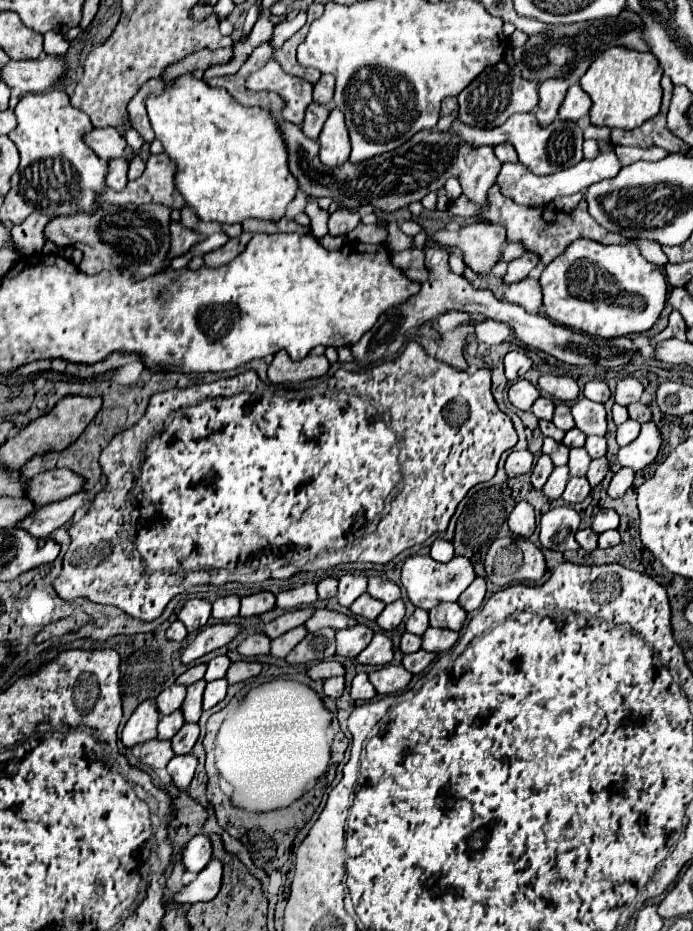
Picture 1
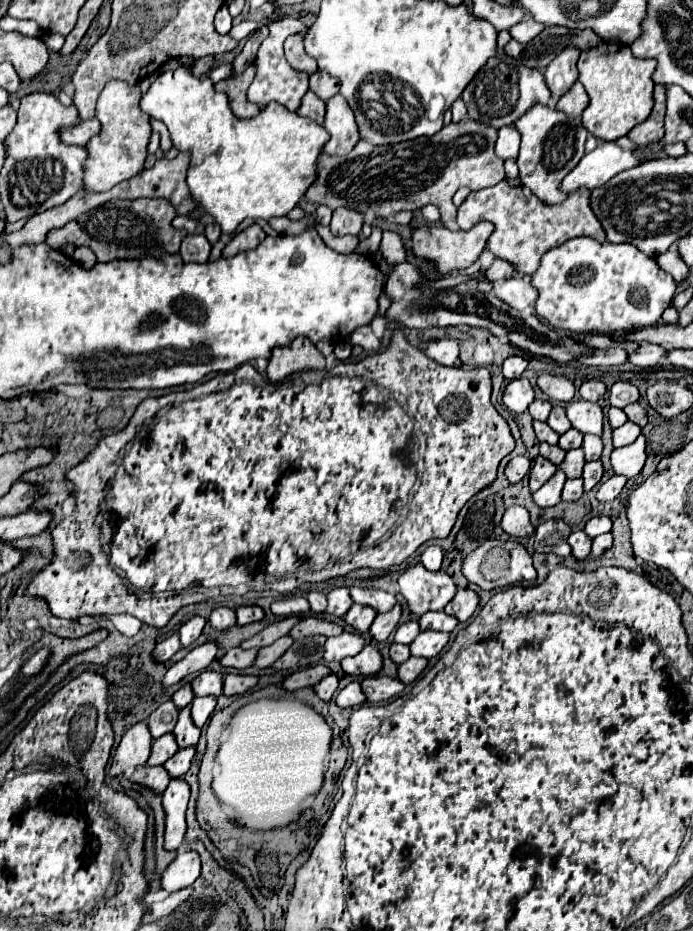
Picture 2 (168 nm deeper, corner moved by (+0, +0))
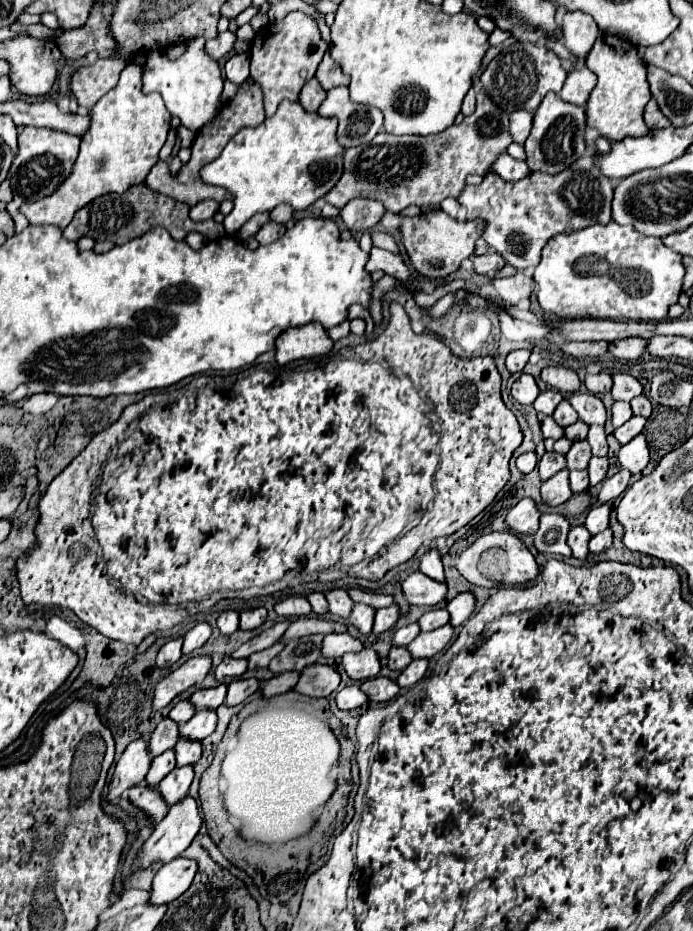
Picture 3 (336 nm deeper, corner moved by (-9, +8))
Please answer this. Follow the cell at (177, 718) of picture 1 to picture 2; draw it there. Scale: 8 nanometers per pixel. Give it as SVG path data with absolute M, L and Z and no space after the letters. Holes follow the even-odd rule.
M167 732L159 738L155 738L153 742L153 748L151 748L151 756L149 756L149 764L163 764L169 756L173 756L173 752L177 752L177 742L175 742L175 736L173 732Z

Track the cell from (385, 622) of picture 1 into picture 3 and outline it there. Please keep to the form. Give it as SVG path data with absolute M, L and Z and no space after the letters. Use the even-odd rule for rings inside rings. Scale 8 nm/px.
M386 606L386 608L380 608L380 610L376 610L372 632L374 632L374 634L382 634L382 632L394 628L396 620L398 620L398 606Z

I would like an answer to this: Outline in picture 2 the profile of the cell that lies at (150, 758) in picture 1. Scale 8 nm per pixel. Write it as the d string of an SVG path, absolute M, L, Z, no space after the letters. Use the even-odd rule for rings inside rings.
M143 764L143 766L137 766L135 768L131 780L149 786L155 792L163 792L167 788L167 784L169 784L169 772L165 770L165 766Z

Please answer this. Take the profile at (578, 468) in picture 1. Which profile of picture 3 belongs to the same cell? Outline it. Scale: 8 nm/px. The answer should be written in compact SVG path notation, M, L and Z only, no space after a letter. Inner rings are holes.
M582 440L582 442L574 442L572 448L570 448L570 452L566 454L568 470L586 470L590 458L592 458L590 444L588 444L586 440Z

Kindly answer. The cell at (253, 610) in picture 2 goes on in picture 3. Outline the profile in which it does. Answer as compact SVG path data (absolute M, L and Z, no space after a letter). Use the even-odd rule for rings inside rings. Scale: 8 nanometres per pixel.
M254 608L240 612L240 630L254 630L266 620L266 608Z

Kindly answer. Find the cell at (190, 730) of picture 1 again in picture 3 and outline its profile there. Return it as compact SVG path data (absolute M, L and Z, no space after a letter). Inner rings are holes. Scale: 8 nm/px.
M176 768L174 772L170 772L170 776L166 776L166 780L162 780L162 784L158 784L158 794L162 796L168 808L188 796L192 776L194 776L192 768Z

